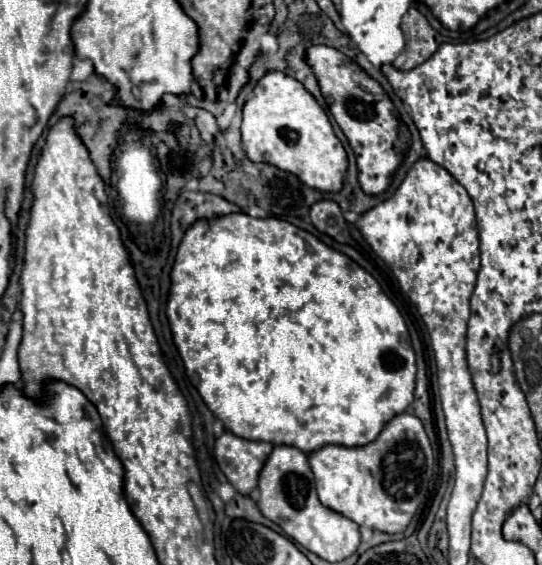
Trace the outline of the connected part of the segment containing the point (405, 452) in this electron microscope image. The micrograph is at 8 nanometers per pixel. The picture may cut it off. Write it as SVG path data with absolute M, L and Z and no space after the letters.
M405 412L395 416L375 442L361 448L325 446L309 454L309 464L323 506L343 514L359 526L385 534L399 534L409 526L417 508L427 498L435 456L421 420Z

